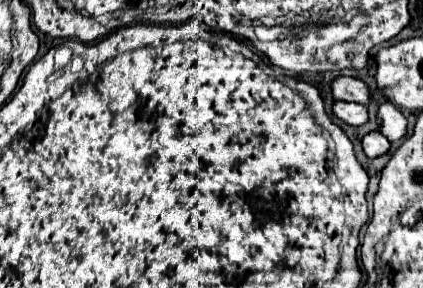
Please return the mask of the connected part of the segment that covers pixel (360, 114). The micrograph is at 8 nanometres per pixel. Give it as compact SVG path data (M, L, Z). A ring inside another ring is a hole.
M336 102L334 104L334 114L350 124L350 126L362 126L368 122L368 108L362 104L348 104L348 102Z

